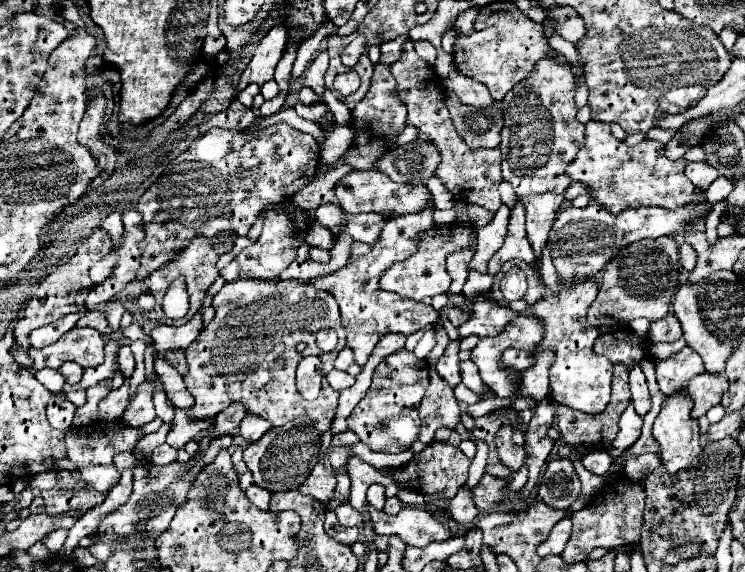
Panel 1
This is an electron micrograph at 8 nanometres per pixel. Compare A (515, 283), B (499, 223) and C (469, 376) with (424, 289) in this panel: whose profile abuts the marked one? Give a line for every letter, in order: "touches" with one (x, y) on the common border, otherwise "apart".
A: apart
B: touches (476, 239)
C: apart

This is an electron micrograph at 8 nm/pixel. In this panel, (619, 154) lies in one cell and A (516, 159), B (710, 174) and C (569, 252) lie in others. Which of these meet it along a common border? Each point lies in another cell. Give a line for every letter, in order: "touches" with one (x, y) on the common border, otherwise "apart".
A: touches (574, 156)
B: touches (690, 180)
C: touches (640, 207)

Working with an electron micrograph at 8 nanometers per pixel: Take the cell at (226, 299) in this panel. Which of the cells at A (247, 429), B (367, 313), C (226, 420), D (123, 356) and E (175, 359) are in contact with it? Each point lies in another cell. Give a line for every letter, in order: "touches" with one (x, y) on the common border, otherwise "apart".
A: touches (261, 417)
B: touches (337, 306)
C: touches (229, 406)
D: apart
E: touches (186, 364)

